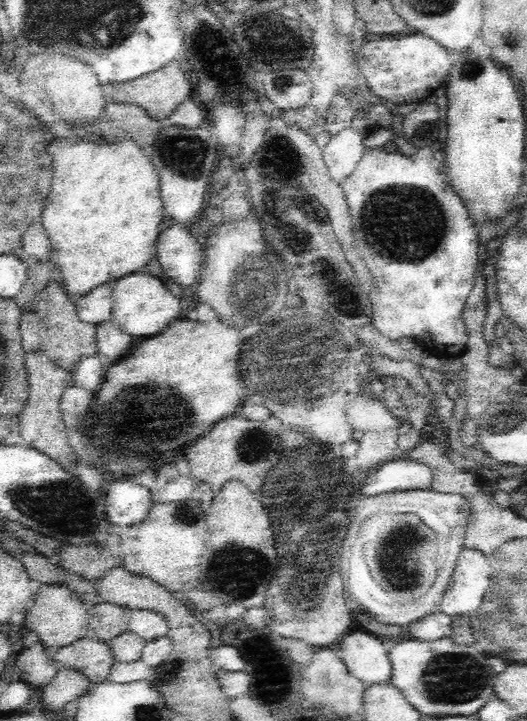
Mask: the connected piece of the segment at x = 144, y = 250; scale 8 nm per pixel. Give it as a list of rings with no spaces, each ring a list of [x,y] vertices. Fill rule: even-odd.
[[[49,137],[48,154],[52,159],[53,177],[50,184],[50,190],[48,198],[46,198],[46,206],[44,212],[42,212],[42,224],[46,228],[46,234],[50,243],[50,261],[56,265],[56,268],[62,273],[62,283],[64,290],[73,299],[84,296],[88,292],[94,290],[97,286],[113,282],[121,279],[123,276],[132,274],[132,272],[138,272],[142,266],[148,264],[148,260],[152,258],[152,254],[155,254],[156,249],[156,236],[158,236],[158,224],[162,220],[166,220],[164,214],[163,203],[160,195],[160,182],[159,172],[152,164],[152,160],[149,151],[143,150],[133,140],[120,140],[120,142],[114,142],[114,144],[92,144],[90,142],[84,142],[83,139],[78,139],[77,142],[73,142],[70,138],[54,138]]]

